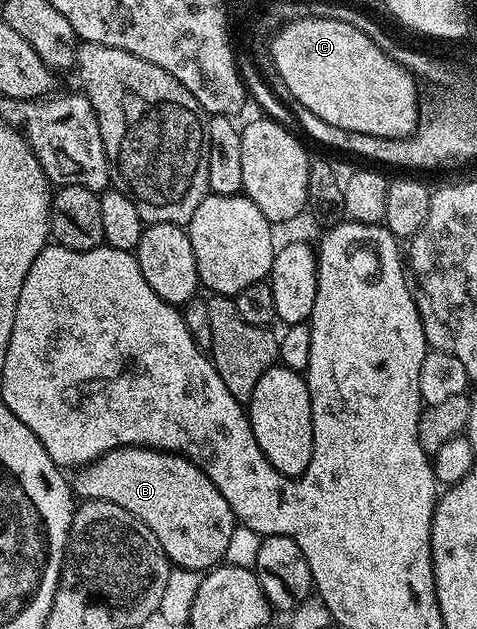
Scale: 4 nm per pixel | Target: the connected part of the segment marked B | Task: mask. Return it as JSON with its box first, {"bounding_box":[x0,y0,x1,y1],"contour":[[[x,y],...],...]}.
{"bounding_box":[72,446,236,571],"contour":[[[121,446],[94,462],[87,462],[72,478],[72,490],[79,499],[108,500],[112,504],[120,504],[136,520],[148,524],[152,532],[156,532],[156,540],[164,548],[167,558],[175,567],[182,570],[209,571],[225,559],[228,540],[232,540],[232,532],[236,519],[232,508],[228,508],[228,500],[220,496],[216,484],[208,480],[208,476],[200,467],[182,454],[169,454],[166,450],[150,450],[146,446]]]}

